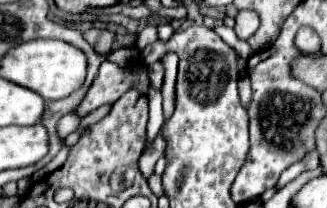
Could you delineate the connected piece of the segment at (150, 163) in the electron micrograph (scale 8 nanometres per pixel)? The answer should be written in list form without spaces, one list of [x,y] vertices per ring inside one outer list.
[[[158,132],[158,136],[152,140],[152,146],[142,154],[142,158],[140,158],[140,170],[142,170],[144,178],[148,178],[154,172],[154,166],[156,166],[158,158],[164,154],[164,144],[166,144],[164,134]]]

